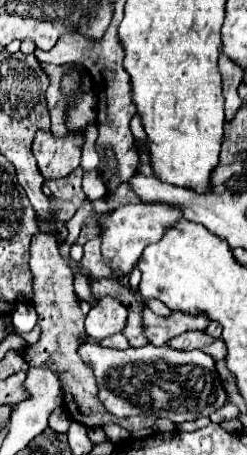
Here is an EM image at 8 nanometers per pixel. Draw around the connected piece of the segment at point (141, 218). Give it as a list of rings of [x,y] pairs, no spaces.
[[[122,205],[118,207],[110,217],[106,217],[100,223],[100,235],[102,235],[102,255],[112,261],[112,269],[120,271],[120,275],[128,275],[142,255],[144,247],[150,243],[158,243],[162,239],[162,233],[174,225],[174,221],[180,221],[182,211],[178,205]]]

